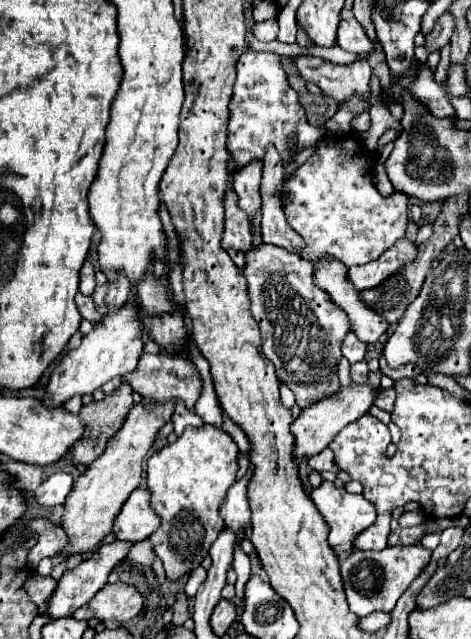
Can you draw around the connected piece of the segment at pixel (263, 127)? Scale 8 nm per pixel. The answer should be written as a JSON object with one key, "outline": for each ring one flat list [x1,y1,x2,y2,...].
{"outline":[[246,50,236,64,236,84,234,96,230,102,230,126,228,126,228,150,236,160,236,166,246,166,252,158,264,158,268,144,274,144,280,150,284,160,294,156,288,148,288,134,296,134,298,152,316,144,324,136,324,128,314,128,308,124,304,108,298,102,298,94,290,88,286,72,282,70,280,56,272,52,254,52]]}

